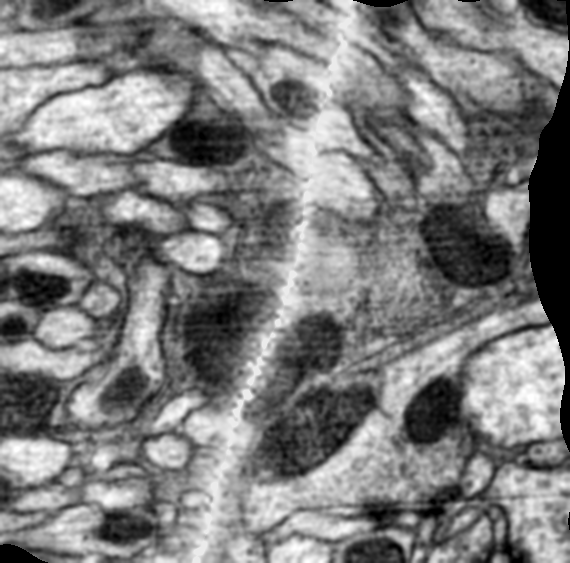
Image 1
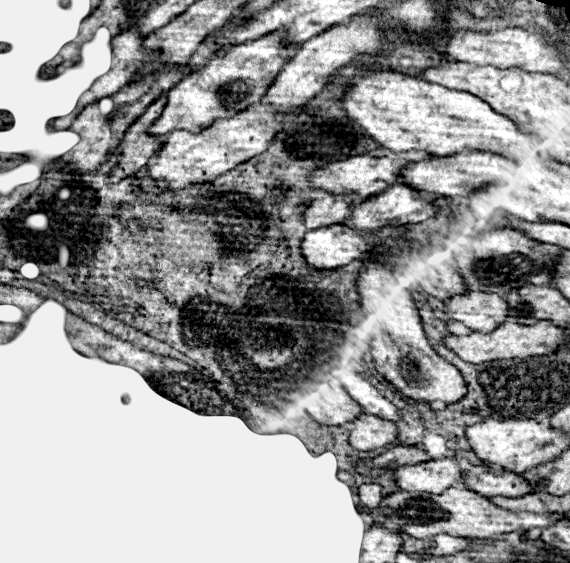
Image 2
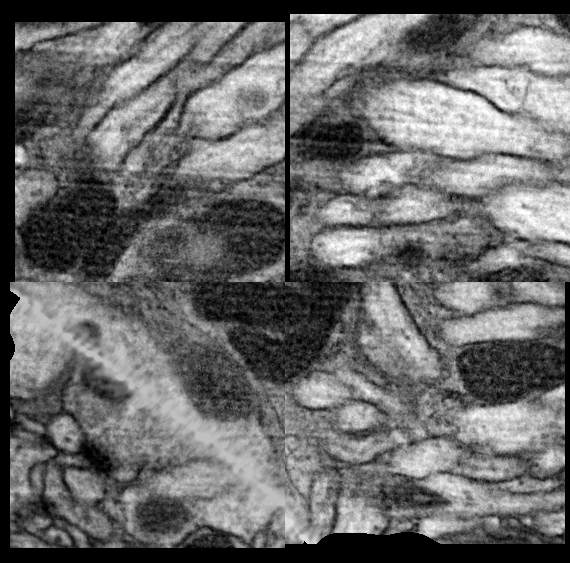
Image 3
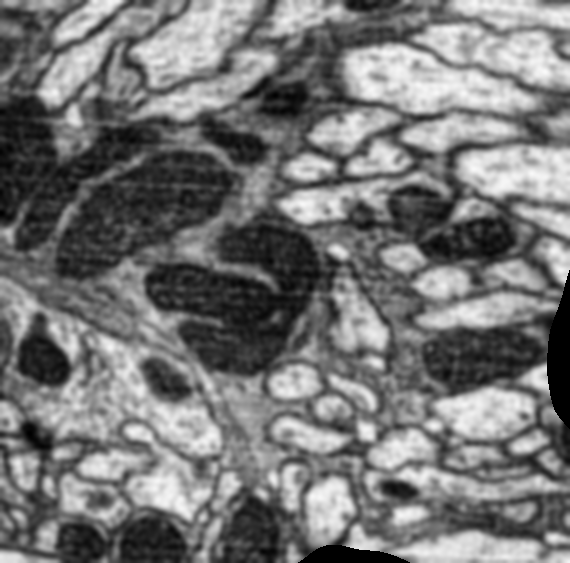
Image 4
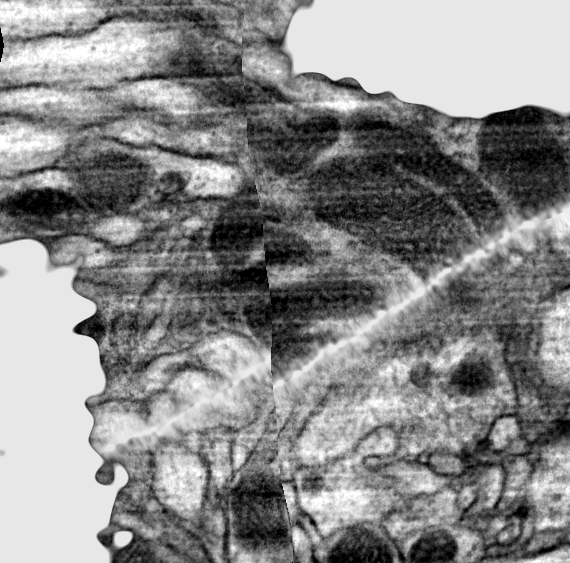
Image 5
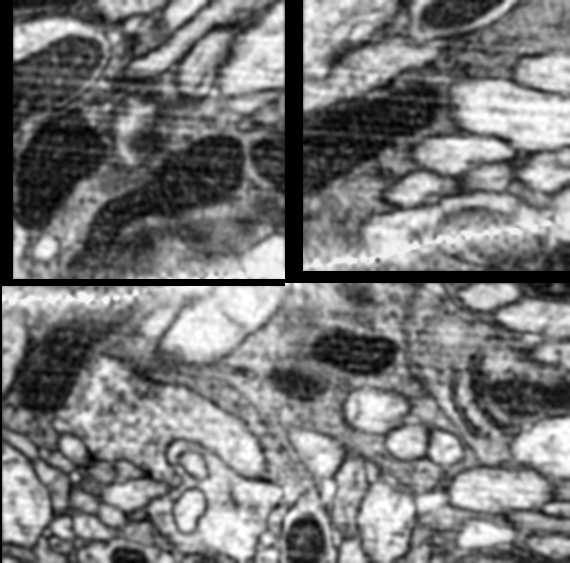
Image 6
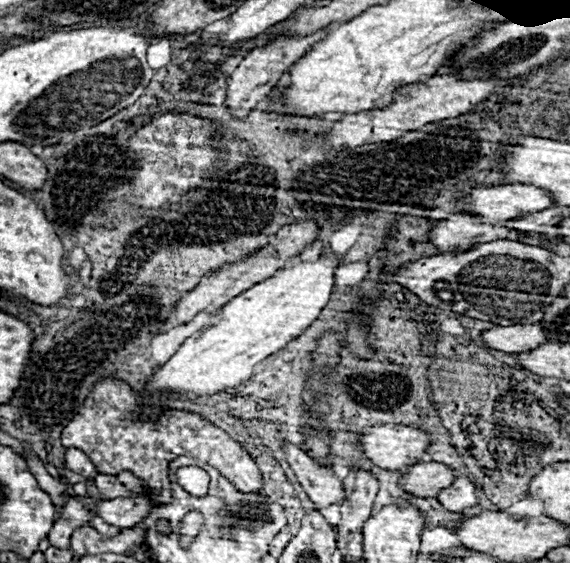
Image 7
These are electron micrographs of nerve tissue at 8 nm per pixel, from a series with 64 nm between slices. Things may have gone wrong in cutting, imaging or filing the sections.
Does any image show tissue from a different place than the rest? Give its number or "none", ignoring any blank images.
none

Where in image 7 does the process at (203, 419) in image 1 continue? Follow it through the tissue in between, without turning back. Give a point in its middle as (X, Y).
(393, 448)

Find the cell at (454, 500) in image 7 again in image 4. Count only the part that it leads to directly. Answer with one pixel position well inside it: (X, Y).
(363, 398)

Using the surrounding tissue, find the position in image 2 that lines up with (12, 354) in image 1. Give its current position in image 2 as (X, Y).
(524, 337)

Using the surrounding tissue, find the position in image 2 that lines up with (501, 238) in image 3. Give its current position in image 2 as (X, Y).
(508, 220)

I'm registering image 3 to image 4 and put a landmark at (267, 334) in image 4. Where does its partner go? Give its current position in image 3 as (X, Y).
(303, 341)

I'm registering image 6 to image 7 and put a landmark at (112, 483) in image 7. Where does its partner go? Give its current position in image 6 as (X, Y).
(109, 467)

